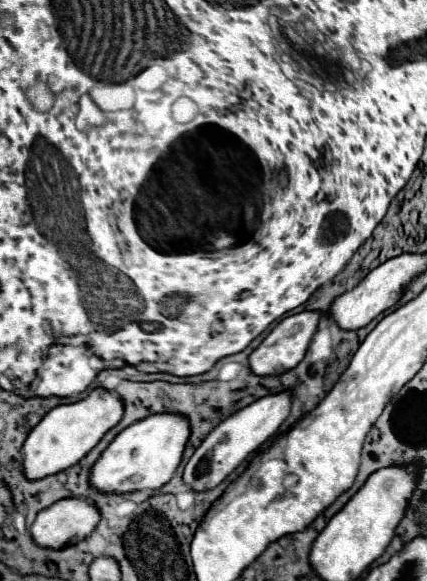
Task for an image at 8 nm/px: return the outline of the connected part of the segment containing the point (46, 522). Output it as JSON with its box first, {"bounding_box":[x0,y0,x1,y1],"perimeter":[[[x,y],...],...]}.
{"bounding_box":[31,497,101,549],"perimeter":[[[67,497],[61,499],[57,503],[53,503],[51,507],[43,509],[35,523],[31,525],[31,537],[41,545],[41,547],[53,547],[53,549],[61,549],[65,545],[71,545],[71,541],[81,541],[85,537],[89,537],[97,525],[101,521],[101,511],[95,503],[87,501],[85,497]]]}

